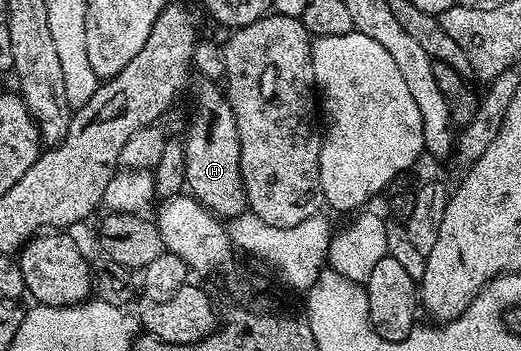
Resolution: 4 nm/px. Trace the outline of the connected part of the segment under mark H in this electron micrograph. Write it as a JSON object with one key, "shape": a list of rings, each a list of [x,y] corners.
{"shape":[[[202,78],[193,84],[193,117],[183,135],[185,182],[194,200],[218,218],[232,218],[246,211],[245,187],[239,162],[239,130],[229,97],[215,81]]]}

